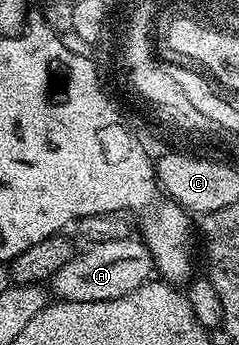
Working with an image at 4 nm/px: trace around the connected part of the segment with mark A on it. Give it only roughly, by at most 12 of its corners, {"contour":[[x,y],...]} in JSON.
{"contour":[[138,237],[97,242],[51,277],[60,302],[117,300],[152,281]]}

